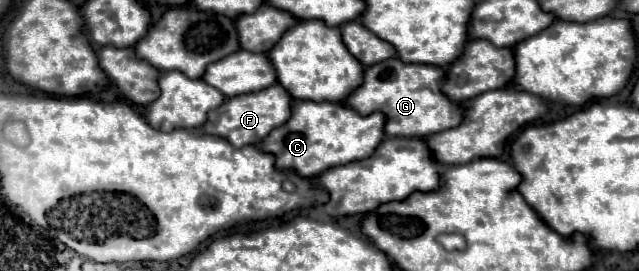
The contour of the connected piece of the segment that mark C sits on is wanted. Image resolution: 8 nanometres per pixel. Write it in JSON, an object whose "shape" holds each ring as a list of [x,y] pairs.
{"shape":[[[295,102],[291,108],[291,118],[269,132],[269,136],[261,142],[261,150],[277,154],[277,166],[281,166],[281,170],[293,170],[303,178],[315,178],[331,166],[369,158],[383,140],[383,124],[385,116],[379,112],[361,116],[355,110],[335,102]]]}

